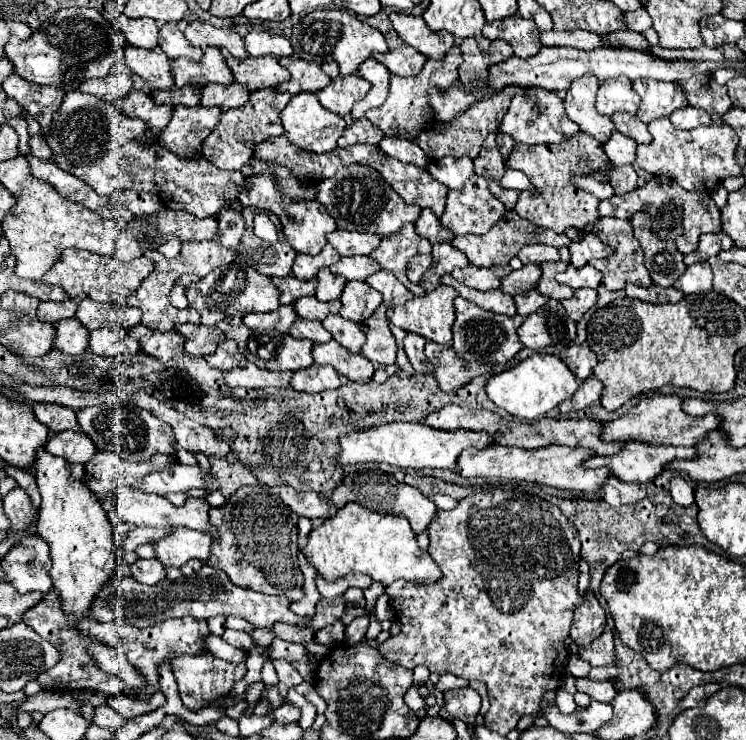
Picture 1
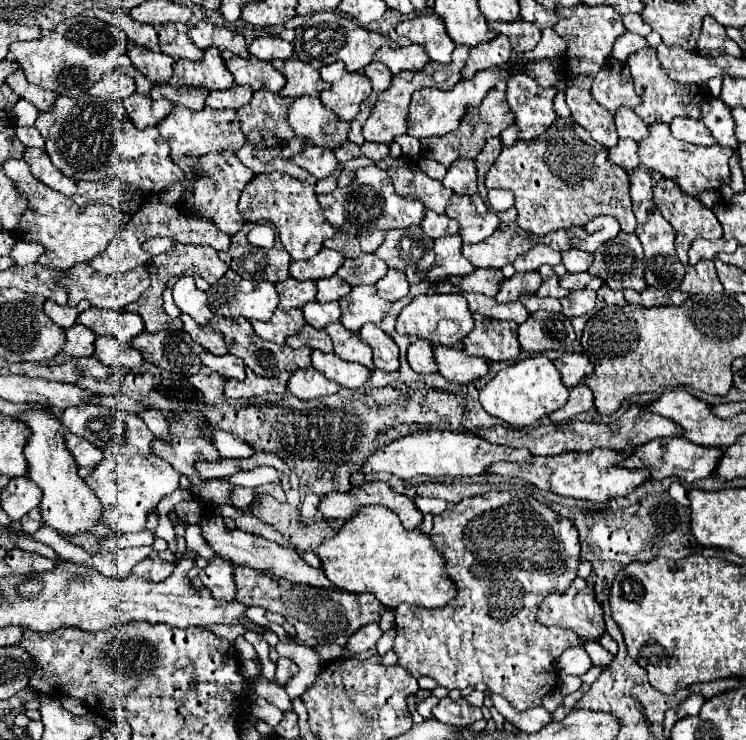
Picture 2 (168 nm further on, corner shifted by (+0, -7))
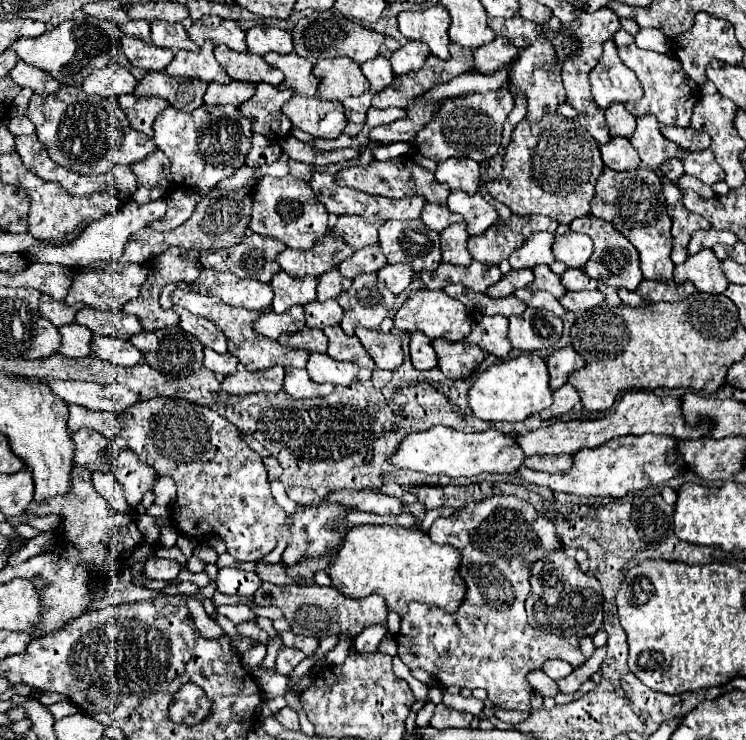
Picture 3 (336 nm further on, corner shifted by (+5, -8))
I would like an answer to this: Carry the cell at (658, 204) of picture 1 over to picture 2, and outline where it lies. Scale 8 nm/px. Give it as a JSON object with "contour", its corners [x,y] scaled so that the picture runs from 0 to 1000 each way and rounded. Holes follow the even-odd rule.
{"contour":[[[886,242],[881,245],[878,250],[878,274],[881,274],[881,282],[886,285],[886,291],[899,301],[899,307],[905,309],[908,320],[905,320],[905,334],[908,334],[908,345],[910,345],[910,353],[916,358],[921,358],[921,339],[926,334],[926,328],[934,323],[934,320],[942,320],[942,323],[966,323],[969,315],[966,315],[966,301],[961,299],[961,293],[956,291],[953,282],[948,282],[937,269],[926,266],[926,264],[918,264],[908,247],[902,247],[899,242]]]}

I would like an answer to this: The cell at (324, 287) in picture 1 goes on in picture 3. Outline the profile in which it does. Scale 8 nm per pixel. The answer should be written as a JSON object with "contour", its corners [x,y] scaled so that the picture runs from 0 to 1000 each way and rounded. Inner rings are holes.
{"contour":[[[445,362],[445,368],[437,368],[426,376],[426,405],[434,408],[440,403],[453,403],[458,395],[464,395],[469,386],[469,378],[464,378],[453,362]]]}

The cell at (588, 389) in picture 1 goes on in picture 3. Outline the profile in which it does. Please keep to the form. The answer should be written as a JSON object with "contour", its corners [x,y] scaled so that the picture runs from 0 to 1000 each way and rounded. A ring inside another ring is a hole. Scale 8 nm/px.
{"contour":[[[756,519],[753,524],[748,524],[743,530],[743,546],[740,546],[737,554],[740,554],[743,562],[751,562],[756,557],[764,557],[775,543],[777,543],[775,527],[767,519]]]}

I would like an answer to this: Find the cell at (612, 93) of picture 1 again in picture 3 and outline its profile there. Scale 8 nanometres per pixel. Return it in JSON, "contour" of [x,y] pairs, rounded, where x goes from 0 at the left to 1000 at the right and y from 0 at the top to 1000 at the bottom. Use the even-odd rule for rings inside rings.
{"contour":[[[823,54],[810,57],[810,70],[791,97],[791,116],[804,146],[815,146],[820,138],[853,138],[861,130],[858,111],[828,78]]]}

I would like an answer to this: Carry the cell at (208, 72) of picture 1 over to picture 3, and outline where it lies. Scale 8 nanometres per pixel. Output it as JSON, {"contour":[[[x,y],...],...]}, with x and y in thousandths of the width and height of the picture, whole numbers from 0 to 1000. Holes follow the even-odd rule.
{"contour":[[[279,54],[268,65],[265,73],[257,70],[236,70],[233,81],[223,89],[223,97],[228,103],[241,103],[241,105],[265,105],[273,111],[292,111],[292,114],[306,114],[308,103],[290,86],[287,78],[287,59]]]}

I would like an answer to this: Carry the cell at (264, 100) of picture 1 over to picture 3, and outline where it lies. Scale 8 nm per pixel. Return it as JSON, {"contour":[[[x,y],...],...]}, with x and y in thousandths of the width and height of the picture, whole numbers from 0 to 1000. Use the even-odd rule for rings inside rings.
{"contour":[[[357,111],[343,114],[343,127],[322,141],[322,154],[338,165],[338,178],[357,184],[359,189],[373,189],[389,181],[391,168],[378,154],[378,141],[383,141],[394,124],[373,122]]]}

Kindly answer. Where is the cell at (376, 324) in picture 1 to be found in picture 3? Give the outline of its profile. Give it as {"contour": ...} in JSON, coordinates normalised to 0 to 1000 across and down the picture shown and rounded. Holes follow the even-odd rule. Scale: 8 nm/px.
{"contour":[[[477,443],[477,454],[483,457],[485,468],[493,473],[507,497],[531,500],[539,492],[539,470],[531,454],[493,443]]]}

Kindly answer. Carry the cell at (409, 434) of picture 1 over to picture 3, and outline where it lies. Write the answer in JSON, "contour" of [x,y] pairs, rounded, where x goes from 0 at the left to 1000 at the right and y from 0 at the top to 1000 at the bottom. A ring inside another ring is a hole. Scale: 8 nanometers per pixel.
{"contour":[[[579,576],[571,584],[547,586],[531,605],[531,611],[520,619],[523,627],[542,632],[542,635],[558,635],[568,641],[598,641],[598,643],[641,643],[649,638],[665,638],[665,641],[686,641],[692,638],[702,624],[713,635],[732,635],[732,638],[756,638],[764,632],[767,619],[764,616],[710,616],[705,619],[697,611],[697,603],[689,597],[686,589],[673,586],[668,581],[651,581],[641,586],[625,586],[614,584],[601,576]]]}

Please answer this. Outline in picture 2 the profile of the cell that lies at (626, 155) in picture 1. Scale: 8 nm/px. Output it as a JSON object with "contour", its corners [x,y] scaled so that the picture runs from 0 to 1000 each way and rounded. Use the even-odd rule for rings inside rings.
{"contour":[[[830,188],[830,193],[816,201],[816,215],[838,231],[851,228],[857,223],[854,193],[849,188]]]}

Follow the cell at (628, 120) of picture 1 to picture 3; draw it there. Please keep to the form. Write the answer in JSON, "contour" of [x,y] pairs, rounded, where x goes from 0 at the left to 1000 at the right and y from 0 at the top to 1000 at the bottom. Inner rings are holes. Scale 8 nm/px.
{"contour":[[[831,138],[812,146],[812,168],[818,173],[818,184],[845,186],[853,176],[853,159]]]}

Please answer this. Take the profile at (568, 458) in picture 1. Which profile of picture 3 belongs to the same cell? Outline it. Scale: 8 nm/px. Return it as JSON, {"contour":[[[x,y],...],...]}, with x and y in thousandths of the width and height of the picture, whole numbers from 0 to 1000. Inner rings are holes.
{"contour":[[[863,586],[861,589],[834,589],[831,595],[818,595],[815,600],[807,600],[804,605],[794,608],[777,608],[767,616],[767,630],[759,638],[716,638],[705,630],[694,632],[692,641],[700,643],[708,654],[729,657],[743,665],[756,665],[756,668],[772,668],[772,670],[786,670],[786,673],[802,673],[802,670],[820,670],[820,673],[834,673],[842,665],[871,659],[890,654],[893,649],[903,646],[912,641],[912,627],[890,627],[890,611],[895,605],[906,605],[906,595],[898,589],[885,589],[878,586]]]}

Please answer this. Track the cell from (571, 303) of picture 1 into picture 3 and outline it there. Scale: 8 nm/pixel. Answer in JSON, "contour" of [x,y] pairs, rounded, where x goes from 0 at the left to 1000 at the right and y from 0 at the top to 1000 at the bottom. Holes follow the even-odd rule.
{"contour":[[[777,392],[777,395],[759,395],[751,403],[751,411],[772,424],[783,424],[791,416],[802,414],[810,405],[810,397],[804,392]]]}

